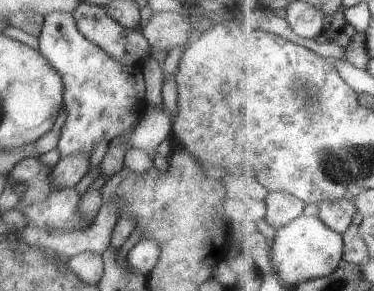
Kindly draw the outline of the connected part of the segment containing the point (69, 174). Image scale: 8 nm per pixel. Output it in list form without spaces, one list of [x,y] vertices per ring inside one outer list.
[[[62,156],[49,171],[49,182],[54,188],[72,188],[88,171],[88,156]]]

